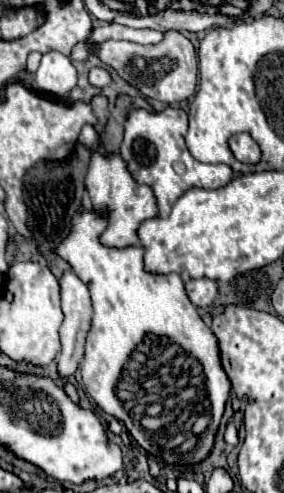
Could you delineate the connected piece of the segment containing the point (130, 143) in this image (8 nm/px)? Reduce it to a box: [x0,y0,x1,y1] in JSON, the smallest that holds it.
[121,107,233,217]

